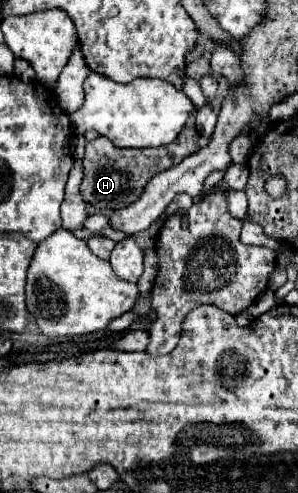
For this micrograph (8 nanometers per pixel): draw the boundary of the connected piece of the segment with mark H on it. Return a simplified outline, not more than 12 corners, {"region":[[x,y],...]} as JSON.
{"region":[[199,131],[155,149],[87,143],[81,195],[99,211],[135,203],[149,179],[199,151]]}

